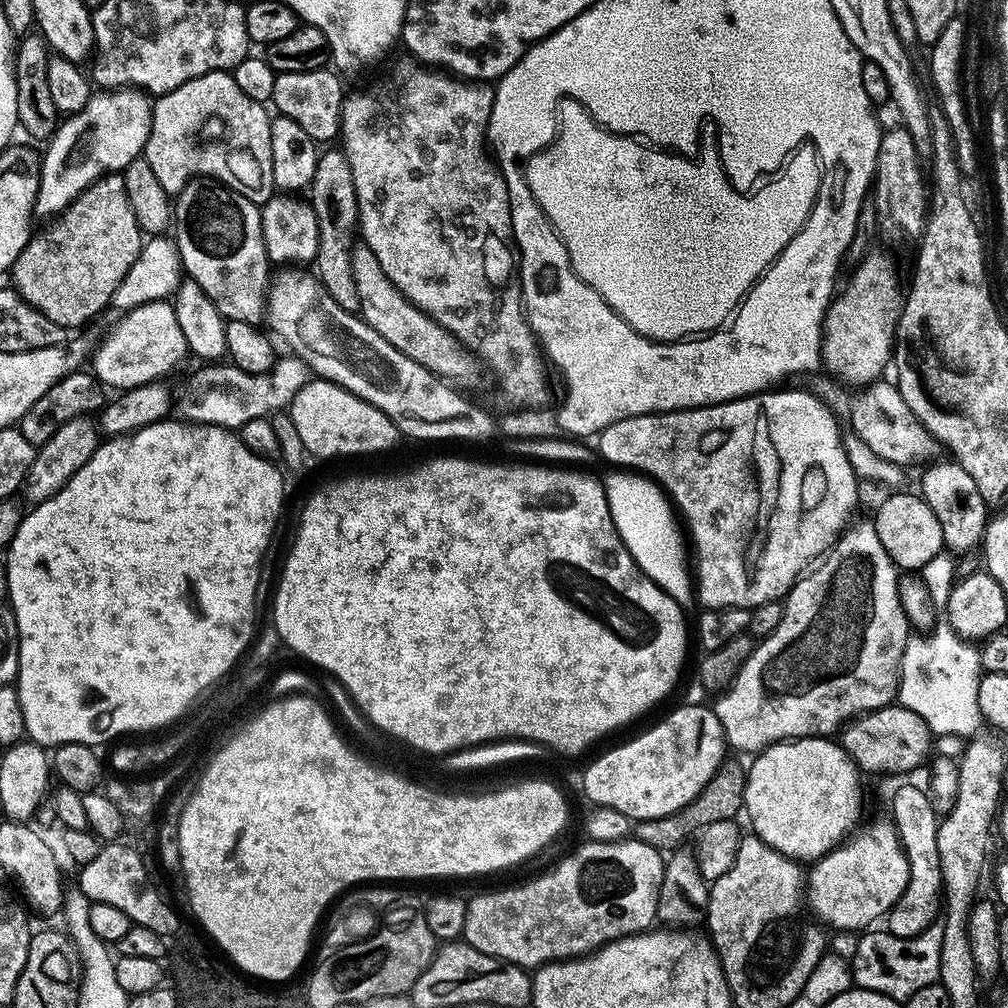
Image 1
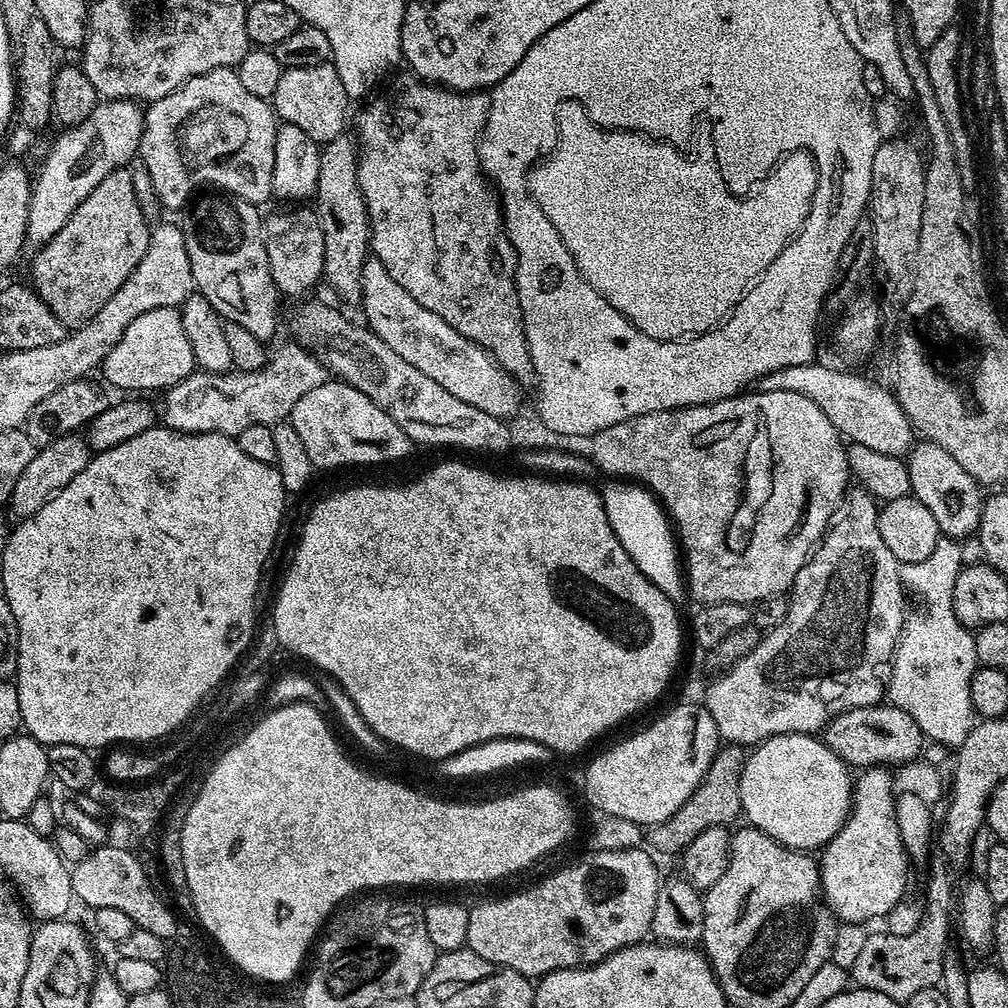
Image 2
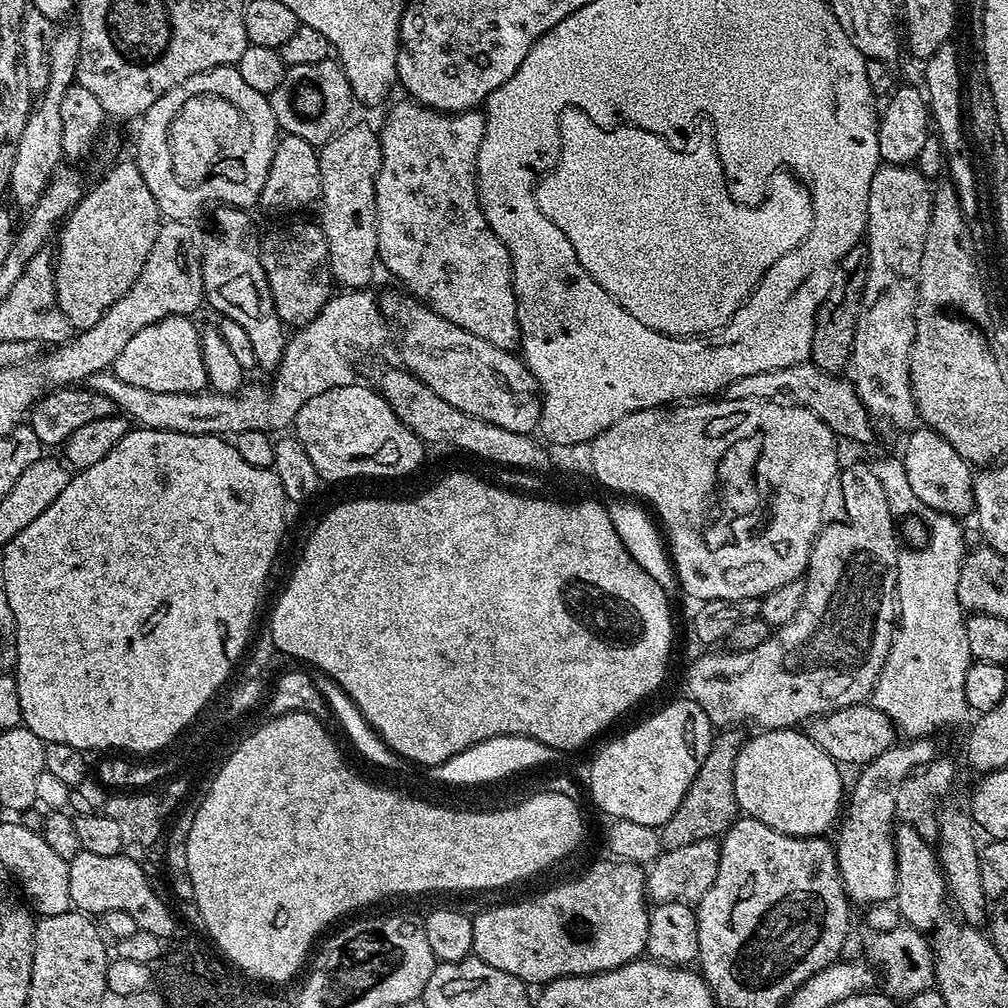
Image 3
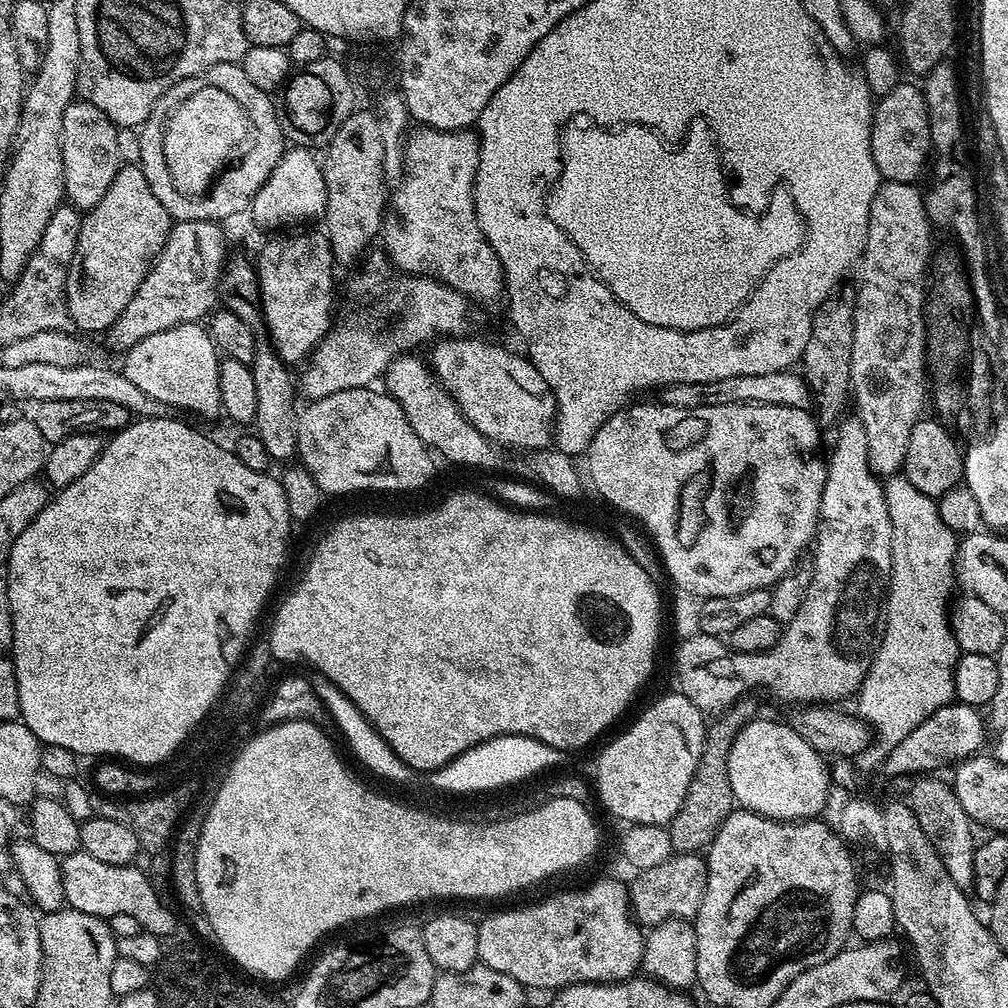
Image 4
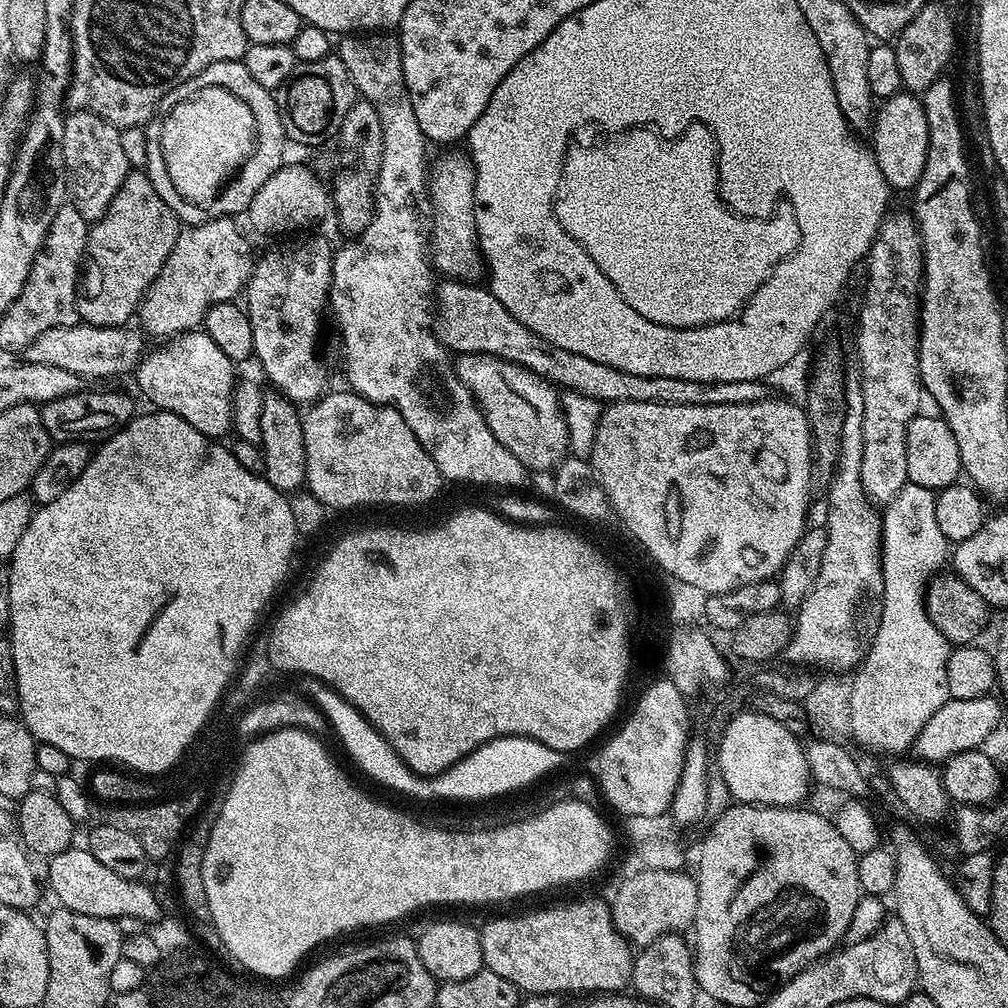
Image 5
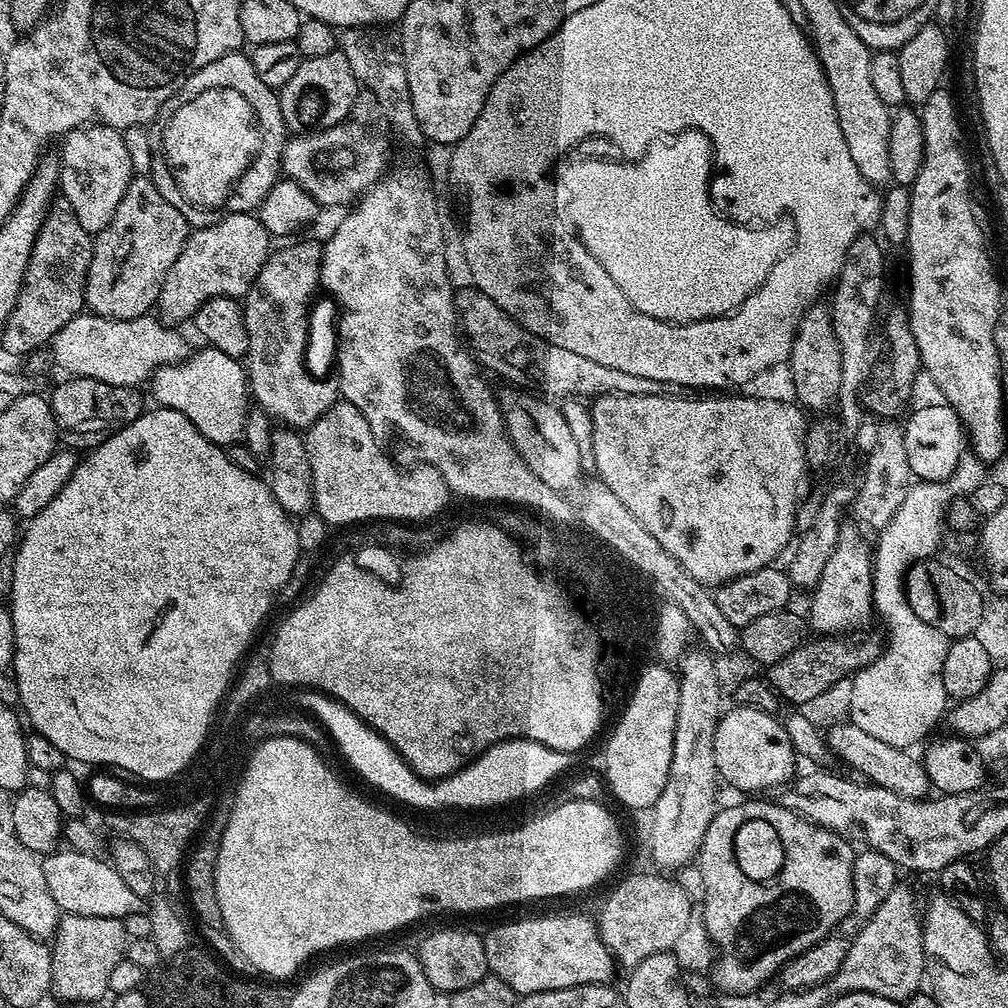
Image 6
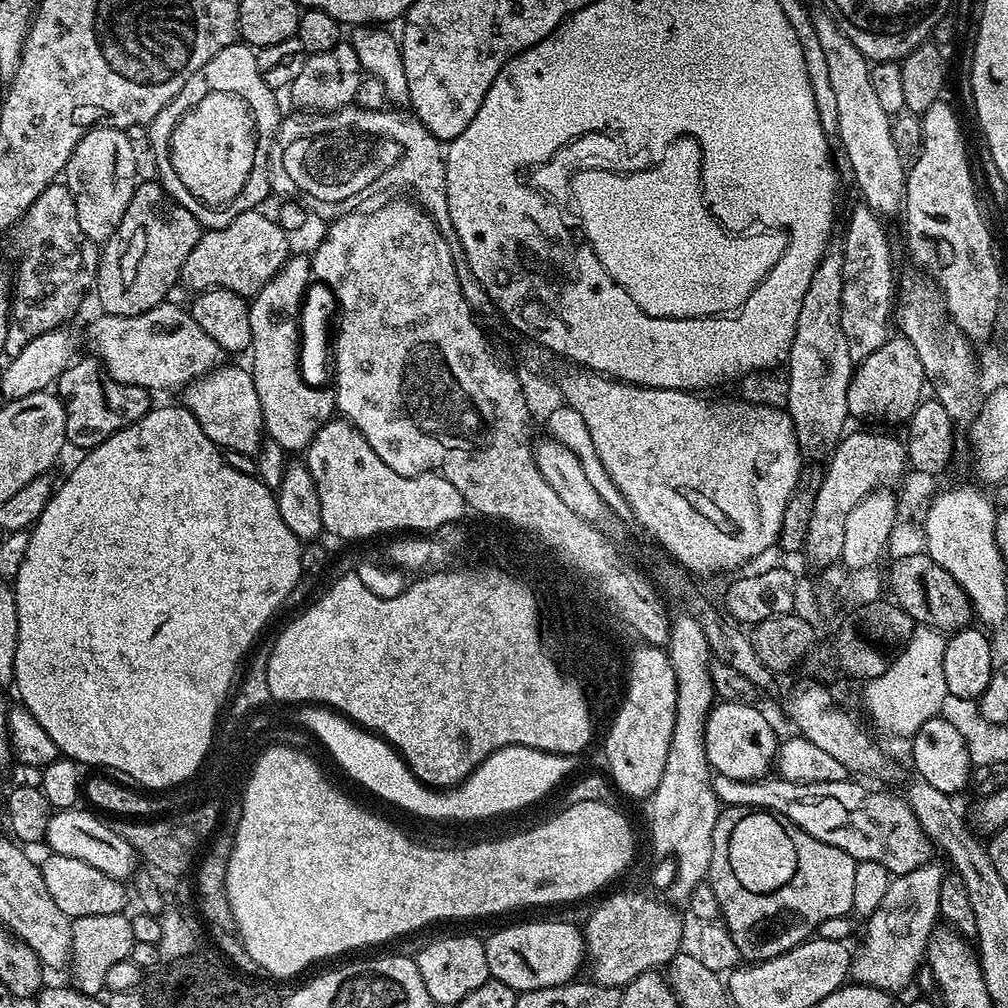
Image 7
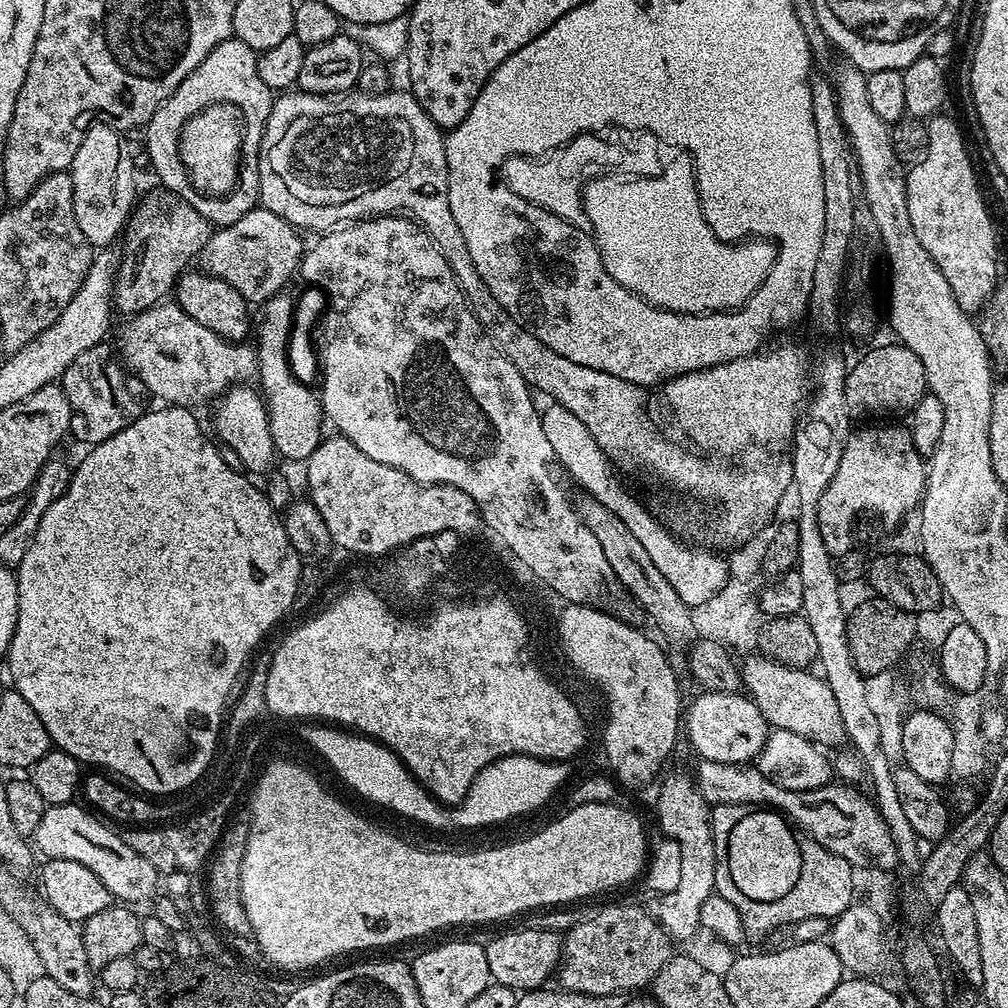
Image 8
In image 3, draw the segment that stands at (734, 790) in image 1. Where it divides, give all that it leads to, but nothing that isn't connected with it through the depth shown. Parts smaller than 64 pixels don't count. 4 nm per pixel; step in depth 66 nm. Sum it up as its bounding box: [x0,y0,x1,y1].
[661,726,748,851]

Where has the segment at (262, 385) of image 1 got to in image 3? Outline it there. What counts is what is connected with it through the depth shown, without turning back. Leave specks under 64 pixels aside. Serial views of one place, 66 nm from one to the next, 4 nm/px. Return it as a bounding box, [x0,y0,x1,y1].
[86,288,391,436]

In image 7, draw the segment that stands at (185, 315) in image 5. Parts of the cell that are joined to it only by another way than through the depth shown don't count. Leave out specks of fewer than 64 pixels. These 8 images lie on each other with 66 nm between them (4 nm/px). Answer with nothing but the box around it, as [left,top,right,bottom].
[179,210,290,298]

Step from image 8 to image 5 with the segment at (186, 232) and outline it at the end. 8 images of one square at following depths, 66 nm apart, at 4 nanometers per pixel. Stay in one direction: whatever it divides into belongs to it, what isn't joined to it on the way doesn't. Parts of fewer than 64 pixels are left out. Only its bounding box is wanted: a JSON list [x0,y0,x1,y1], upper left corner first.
[78,171,182,328]

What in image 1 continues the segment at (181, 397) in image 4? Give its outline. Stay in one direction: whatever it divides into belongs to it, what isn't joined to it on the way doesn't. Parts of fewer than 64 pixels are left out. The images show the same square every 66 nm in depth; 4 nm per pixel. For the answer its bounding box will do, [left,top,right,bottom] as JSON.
[91,300,189,390]

